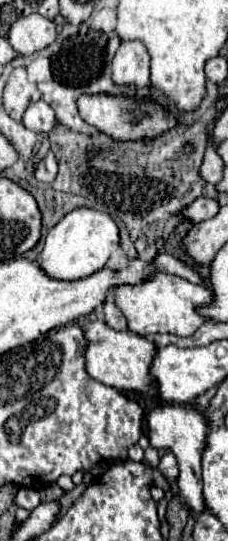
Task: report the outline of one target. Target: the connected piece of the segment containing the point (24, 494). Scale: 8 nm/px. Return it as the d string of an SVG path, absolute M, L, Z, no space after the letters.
M22 487L22 489L18 489L18 493L16 493L16 505L32 511L34 507L40 505L40 493L34 491L34 489L24 489L24 487Z

